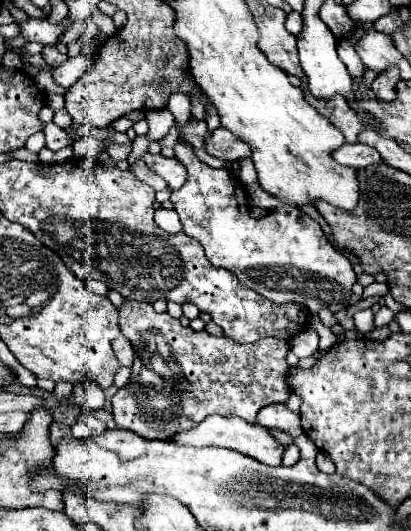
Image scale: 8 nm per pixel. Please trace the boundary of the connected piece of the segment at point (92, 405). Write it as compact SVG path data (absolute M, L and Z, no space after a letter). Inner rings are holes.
M90 383L90 385L86 385L86 395L88 395L88 401L86 401L86 405L82 407L82 413L84 413L84 415L92 415L92 413L100 411L102 405L104 405L104 395L102 395L102 391L100 391L94 383Z

